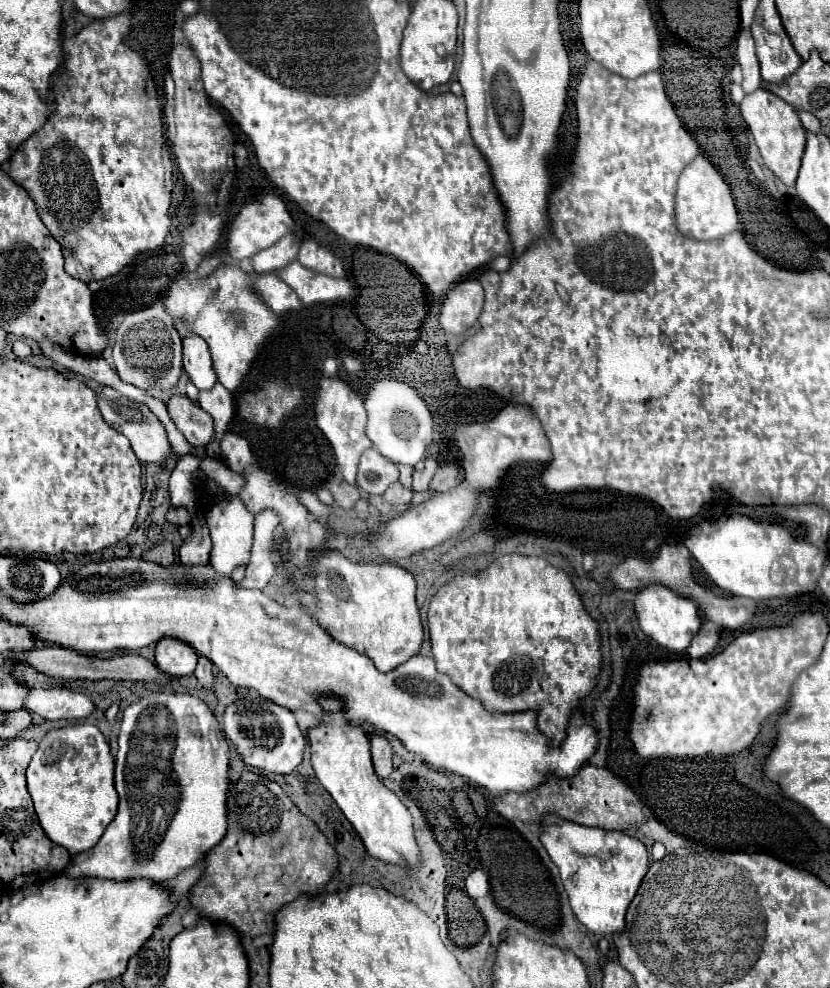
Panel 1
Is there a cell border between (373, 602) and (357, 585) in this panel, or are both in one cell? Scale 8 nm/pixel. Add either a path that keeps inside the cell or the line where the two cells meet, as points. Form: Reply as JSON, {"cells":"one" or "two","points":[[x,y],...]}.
{"cells":"one","points":[[363,594]]}

